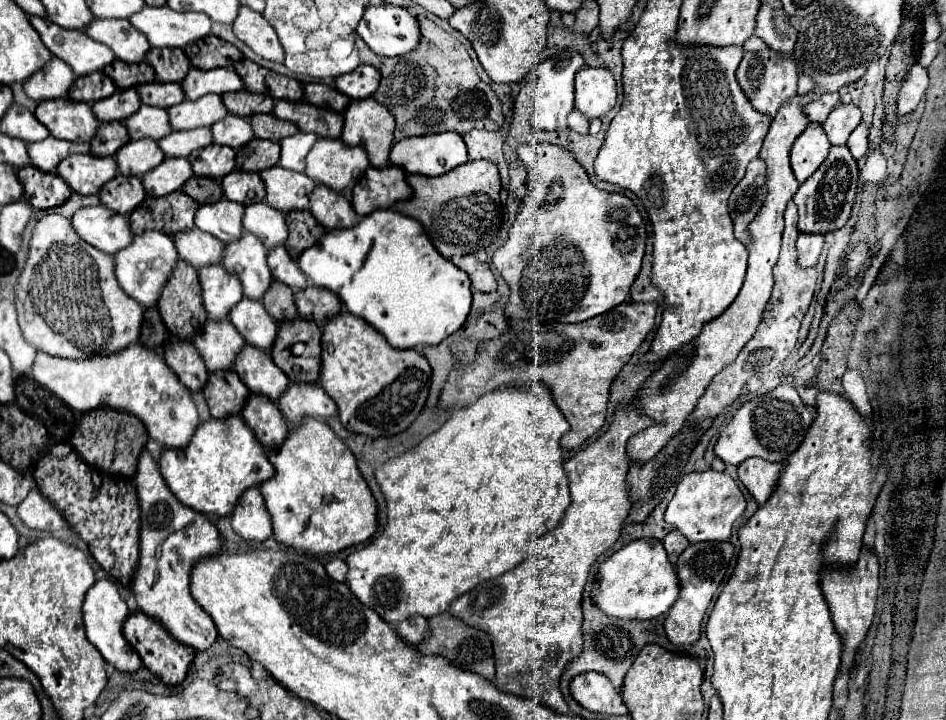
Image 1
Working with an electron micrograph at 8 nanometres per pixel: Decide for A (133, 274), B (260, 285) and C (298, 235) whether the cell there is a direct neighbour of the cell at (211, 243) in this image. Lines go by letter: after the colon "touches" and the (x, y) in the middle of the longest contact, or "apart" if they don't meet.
A: touches (176, 248)
B: touches (222, 254)
C: apart

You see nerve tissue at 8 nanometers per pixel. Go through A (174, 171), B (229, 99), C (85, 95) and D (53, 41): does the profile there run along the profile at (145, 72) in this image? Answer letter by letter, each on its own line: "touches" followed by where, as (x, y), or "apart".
A: apart
B: apart
C: touches (110, 79)
D: touches (108, 64)

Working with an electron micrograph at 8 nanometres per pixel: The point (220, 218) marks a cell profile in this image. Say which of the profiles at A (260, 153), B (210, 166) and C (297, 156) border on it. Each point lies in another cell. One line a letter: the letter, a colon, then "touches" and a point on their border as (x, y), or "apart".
A: apart
B: apart
C: apart

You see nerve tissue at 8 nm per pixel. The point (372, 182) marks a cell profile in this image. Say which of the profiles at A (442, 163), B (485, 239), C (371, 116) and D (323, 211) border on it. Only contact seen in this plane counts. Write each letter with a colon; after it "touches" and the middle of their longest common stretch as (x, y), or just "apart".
A: touches (399, 168)
B: touches (411, 193)
C: touches (379, 168)
D: touches (354, 210)

